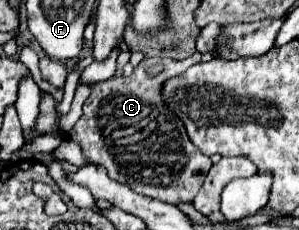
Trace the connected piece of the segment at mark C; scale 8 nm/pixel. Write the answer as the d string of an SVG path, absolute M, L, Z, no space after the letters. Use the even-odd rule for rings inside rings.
M209 23L201 29L201 35L197 37L197 51L191 57L187 57L183 61L143 59L129 77L113 77L103 83L95 83L89 99L83 105L81 121L77 121L75 129L67 135L67 139L81 145L89 163L105 167L111 179L115 179L119 183L127 183L131 189L135 189L135 193L151 197L151 199L159 199L165 203L173 203L173 205L193 203L195 195L199 193L199 189L203 185L203 177L207 177L207 171L211 169L213 163L211 163L211 157L207 157L207 155L199 153L199 149L195 149L195 145L187 137L183 121L165 107L165 103L159 97L159 91L167 79L177 77L183 71L187 71L191 65L199 63L205 53L213 53L215 43L219 39L219 33L221 33L221 25ZM153 65L161 65L163 71L159 75L149 75L147 69Z

